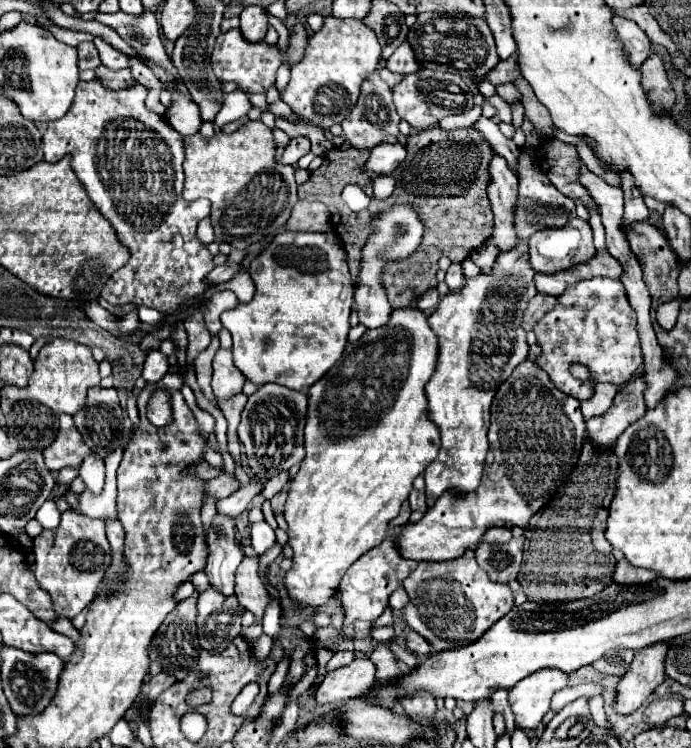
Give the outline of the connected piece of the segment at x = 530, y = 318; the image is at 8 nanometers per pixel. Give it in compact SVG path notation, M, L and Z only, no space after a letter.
M538 293L532 301L530 301L530 305L528 305L528 309L524 311L524 321L522 321L522 327L526 329L526 331L532 331L534 329L534 325L548 313L548 311L552 311L554 309L554 305L556 305L556 297L552 297L552 295L544 295L544 293Z

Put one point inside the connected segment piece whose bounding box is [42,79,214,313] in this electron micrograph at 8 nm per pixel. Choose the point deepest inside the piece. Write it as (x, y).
(129, 159)

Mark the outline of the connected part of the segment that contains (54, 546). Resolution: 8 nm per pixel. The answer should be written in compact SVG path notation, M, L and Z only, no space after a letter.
M68 509L54 531L42 531L34 539L34 575L44 591L50 593L54 609L60 617L76 617L92 599L102 583L104 571L112 563L110 543L106 539L106 521L92 519Z

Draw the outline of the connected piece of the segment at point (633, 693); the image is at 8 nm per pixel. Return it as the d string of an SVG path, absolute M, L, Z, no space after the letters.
M660 641L656 645L648 645L636 651L636 657L618 683L618 699L614 709L618 713L636 711L654 689L666 679L664 677L664 651L668 653L668 645L672 641Z

